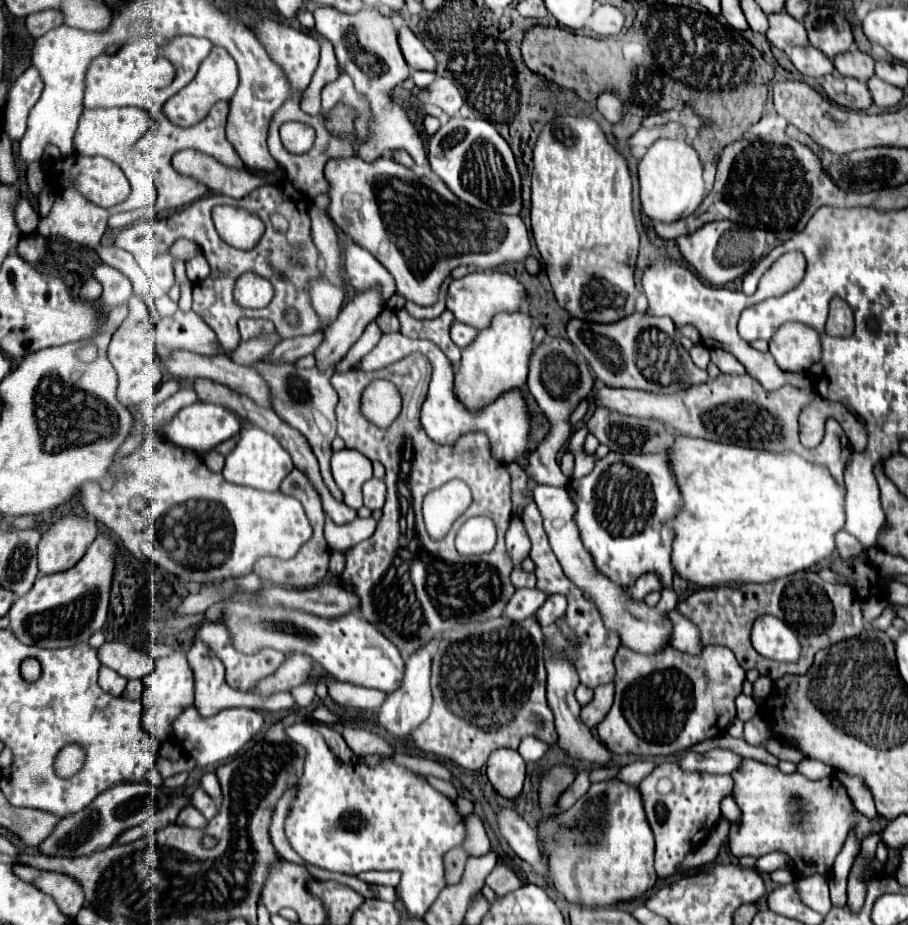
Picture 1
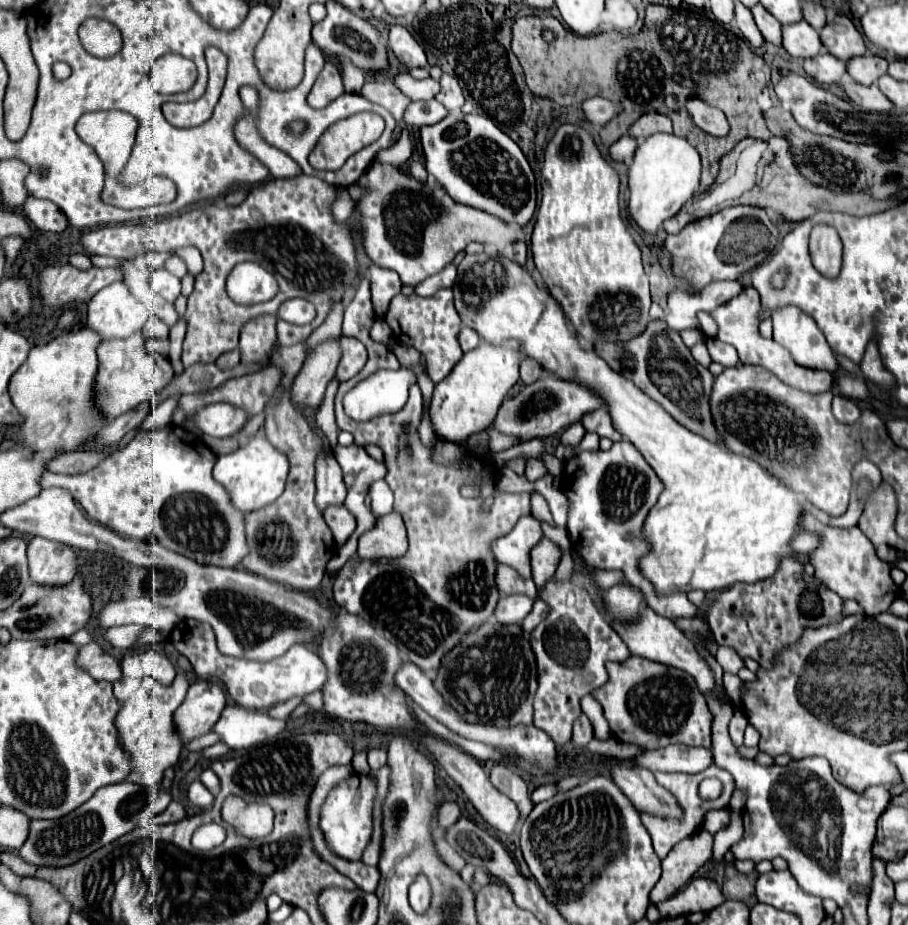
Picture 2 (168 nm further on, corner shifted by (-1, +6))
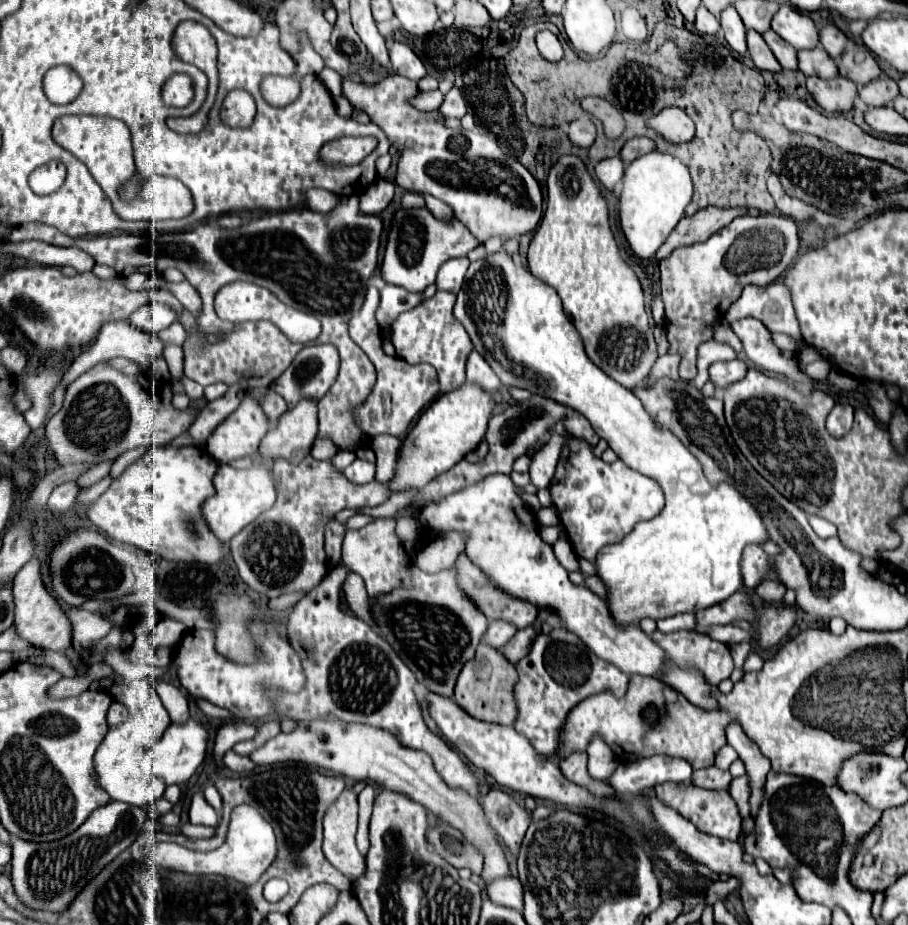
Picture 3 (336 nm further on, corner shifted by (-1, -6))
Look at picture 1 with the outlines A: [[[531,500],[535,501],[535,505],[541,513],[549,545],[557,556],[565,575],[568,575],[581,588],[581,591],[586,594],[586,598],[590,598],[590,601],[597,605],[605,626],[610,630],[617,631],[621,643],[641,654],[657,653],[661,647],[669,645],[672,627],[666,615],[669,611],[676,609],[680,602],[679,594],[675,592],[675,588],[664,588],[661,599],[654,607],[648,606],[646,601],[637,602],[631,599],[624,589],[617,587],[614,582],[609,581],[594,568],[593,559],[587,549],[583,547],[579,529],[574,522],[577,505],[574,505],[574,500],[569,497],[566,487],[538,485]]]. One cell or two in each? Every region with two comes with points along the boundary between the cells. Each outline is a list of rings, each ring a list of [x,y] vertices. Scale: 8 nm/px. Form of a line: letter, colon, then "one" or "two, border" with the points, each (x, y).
A: one

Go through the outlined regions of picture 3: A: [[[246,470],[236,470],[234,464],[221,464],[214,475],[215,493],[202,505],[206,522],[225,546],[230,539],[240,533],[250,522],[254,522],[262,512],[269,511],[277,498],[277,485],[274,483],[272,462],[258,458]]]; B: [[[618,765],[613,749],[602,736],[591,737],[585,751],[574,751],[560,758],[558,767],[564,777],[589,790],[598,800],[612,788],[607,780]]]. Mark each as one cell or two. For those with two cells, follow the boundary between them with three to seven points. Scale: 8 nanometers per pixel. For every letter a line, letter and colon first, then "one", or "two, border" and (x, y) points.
A: one
B: two, border (585, 750), (587, 755), (586, 767), (589, 775), (594, 779), (606, 781)

